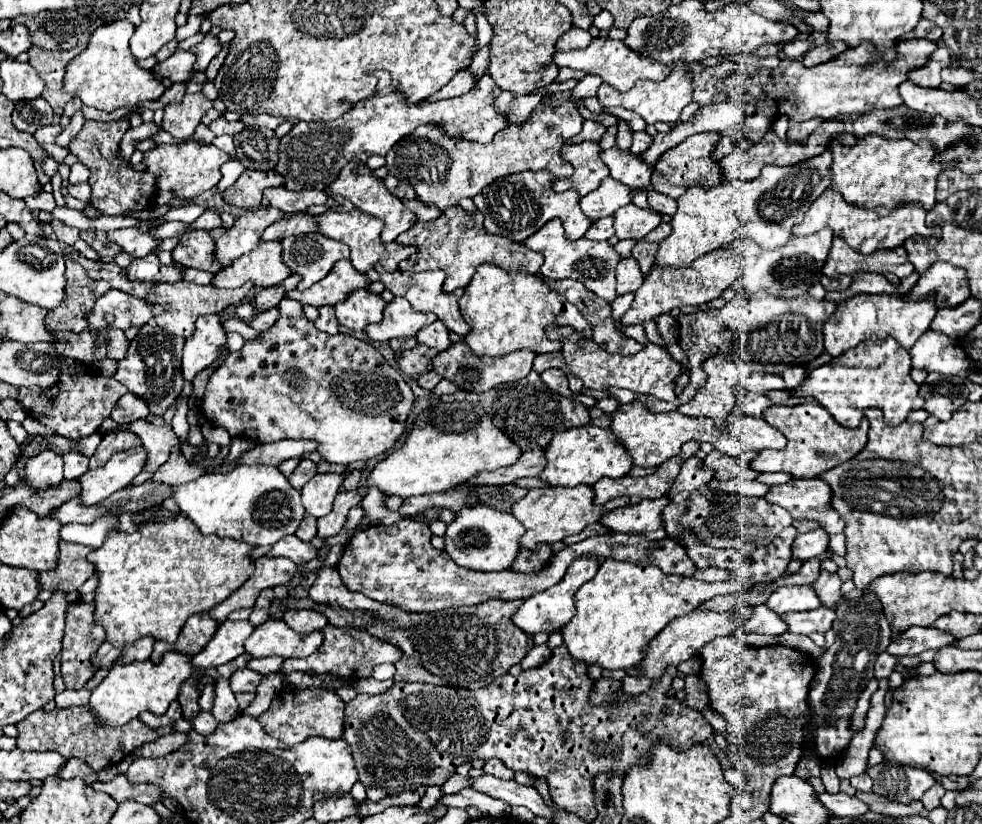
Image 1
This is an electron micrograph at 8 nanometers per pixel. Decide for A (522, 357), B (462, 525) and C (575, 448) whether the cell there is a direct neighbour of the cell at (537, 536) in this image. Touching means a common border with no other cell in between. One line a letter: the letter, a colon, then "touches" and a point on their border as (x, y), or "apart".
A: apart
B: touches (522, 526)
C: touches (570, 486)

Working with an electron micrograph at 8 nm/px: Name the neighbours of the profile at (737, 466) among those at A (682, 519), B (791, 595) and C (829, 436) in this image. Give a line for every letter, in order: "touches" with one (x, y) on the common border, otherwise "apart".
A: touches (709, 468)
B: apart
C: touches (751, 462)

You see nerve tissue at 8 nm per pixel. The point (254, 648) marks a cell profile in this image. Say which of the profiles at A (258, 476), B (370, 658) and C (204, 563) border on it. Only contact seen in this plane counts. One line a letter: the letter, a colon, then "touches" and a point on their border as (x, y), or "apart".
A: apart
B: touches (309, 654)
C: apart

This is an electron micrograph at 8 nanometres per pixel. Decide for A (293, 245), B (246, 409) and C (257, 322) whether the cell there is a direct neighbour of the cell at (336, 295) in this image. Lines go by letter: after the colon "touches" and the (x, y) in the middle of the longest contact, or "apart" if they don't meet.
A: touches (325, 276)
B: touches (294, 299)
C: apart

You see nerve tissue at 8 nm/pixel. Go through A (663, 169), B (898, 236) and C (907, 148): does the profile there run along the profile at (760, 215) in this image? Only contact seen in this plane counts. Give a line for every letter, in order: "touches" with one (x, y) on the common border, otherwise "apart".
A: touches (700, 186)
B: touches (807, 209)
C: touches (829, 167)

